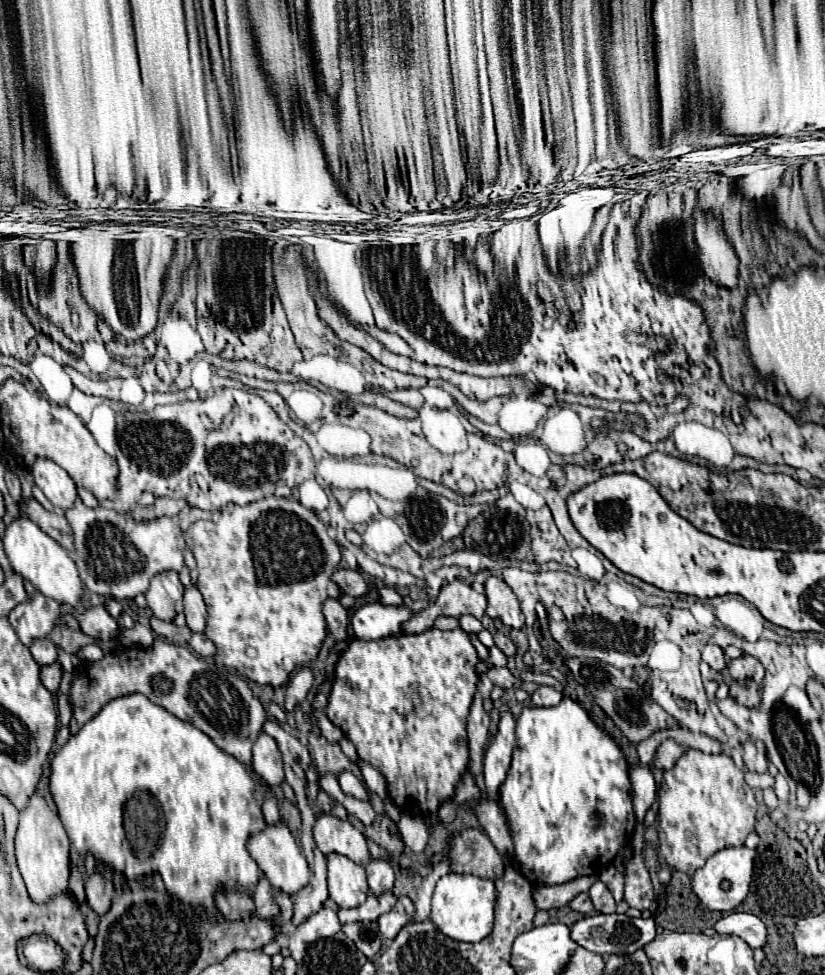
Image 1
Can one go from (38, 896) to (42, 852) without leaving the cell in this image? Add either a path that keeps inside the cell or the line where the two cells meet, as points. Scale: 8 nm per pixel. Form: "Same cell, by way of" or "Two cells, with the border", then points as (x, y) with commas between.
Same cell, by way of (45, 874)

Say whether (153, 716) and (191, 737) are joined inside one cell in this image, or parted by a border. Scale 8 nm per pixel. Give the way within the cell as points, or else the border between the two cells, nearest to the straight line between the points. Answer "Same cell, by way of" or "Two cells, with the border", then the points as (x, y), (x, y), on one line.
Same cell, by way of (172, 726)

